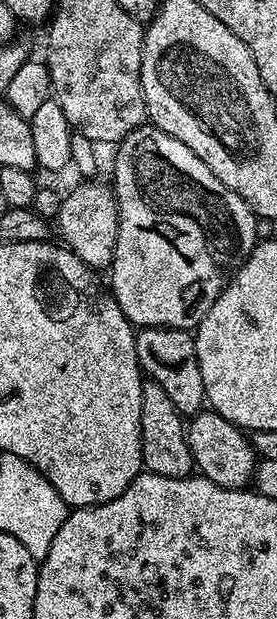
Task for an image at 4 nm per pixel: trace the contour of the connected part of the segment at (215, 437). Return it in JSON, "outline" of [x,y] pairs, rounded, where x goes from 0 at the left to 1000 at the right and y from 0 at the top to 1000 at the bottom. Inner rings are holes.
{"outline":[[[736,659],[686,677],[671,690],[675,716],[704,738],[715,764],[798,788],[874,792],[910,784],[928,735],[906,709],[859,688],[812,679],[758,659]]]}

